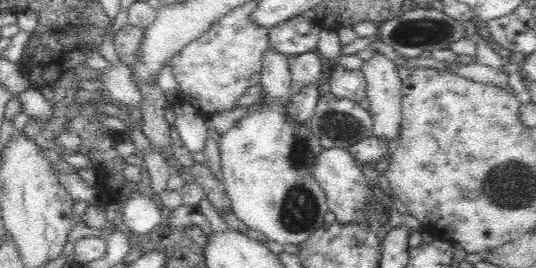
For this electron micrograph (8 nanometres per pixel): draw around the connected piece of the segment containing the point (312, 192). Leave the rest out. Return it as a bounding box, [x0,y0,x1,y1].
[219,44,330,247]

